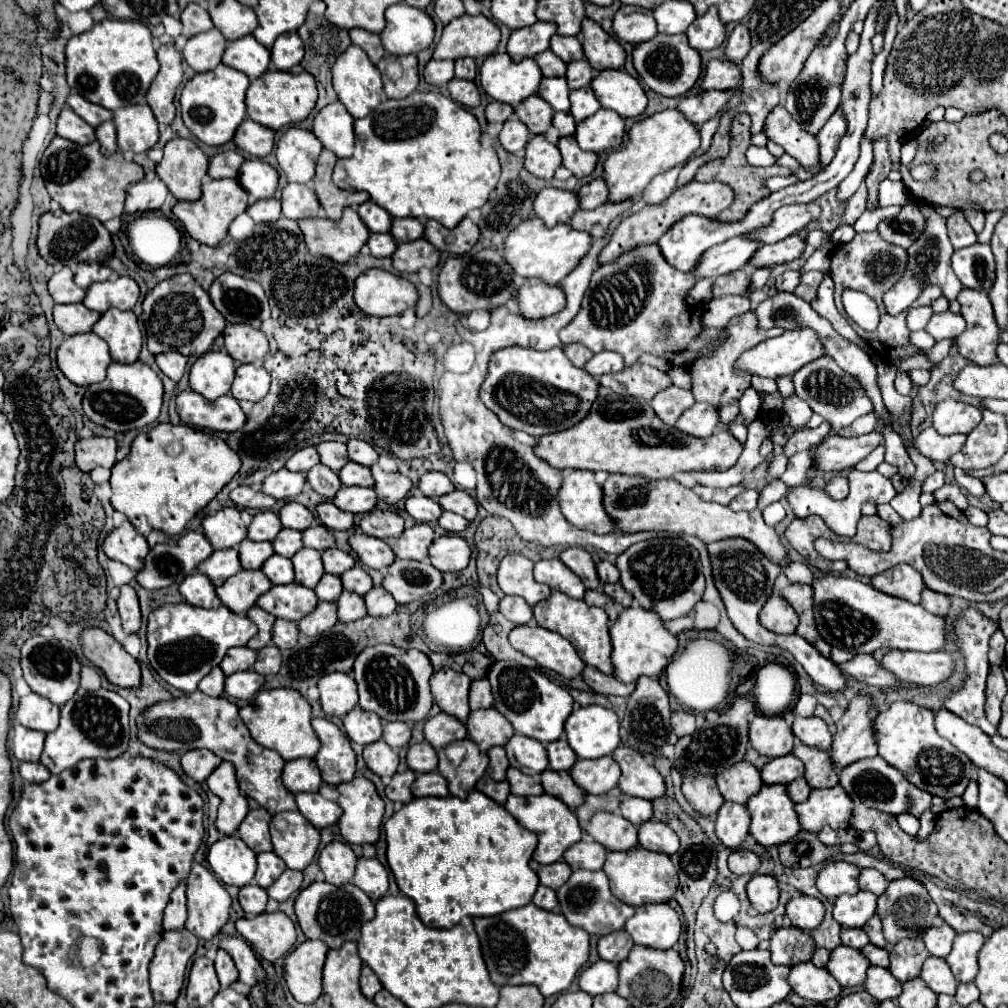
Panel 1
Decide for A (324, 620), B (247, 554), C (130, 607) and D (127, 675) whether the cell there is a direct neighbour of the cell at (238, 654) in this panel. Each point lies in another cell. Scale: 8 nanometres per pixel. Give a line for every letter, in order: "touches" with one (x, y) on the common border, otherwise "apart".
A: apart
B: apart
C: apart
D: apart

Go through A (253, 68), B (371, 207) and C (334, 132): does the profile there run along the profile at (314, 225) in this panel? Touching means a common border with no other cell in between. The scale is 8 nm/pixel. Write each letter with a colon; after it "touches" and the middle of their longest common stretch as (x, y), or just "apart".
A: apart
B: touches (362, 221)
C: apart

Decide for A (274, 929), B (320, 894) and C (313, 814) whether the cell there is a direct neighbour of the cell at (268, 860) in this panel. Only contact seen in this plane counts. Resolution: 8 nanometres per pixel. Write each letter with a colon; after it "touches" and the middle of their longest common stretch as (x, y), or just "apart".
A: apart
B: apart
C: apart

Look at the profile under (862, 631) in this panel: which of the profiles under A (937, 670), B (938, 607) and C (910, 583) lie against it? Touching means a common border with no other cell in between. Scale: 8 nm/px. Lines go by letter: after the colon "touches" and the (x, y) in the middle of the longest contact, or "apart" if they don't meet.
A: touches (915, 650)
B: touches (930, 612)
C: touches (892, 595)

